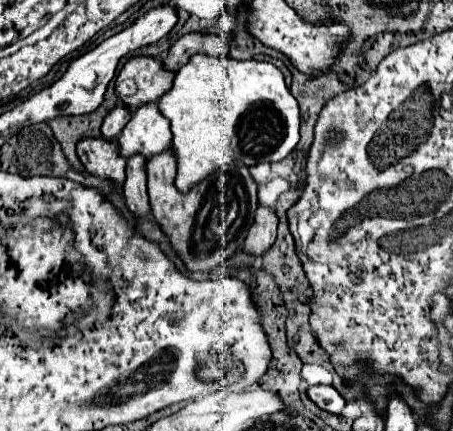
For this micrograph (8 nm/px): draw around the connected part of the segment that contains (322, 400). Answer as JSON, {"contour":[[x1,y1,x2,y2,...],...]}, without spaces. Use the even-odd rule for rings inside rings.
{"contour":[[313,385,307,389,307,395,317,403,317,407,329,413,341,413,347,405,347,401,333,385]]}

